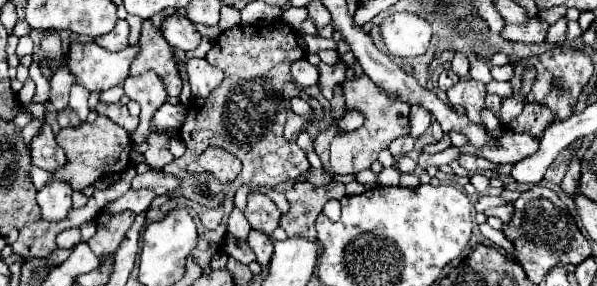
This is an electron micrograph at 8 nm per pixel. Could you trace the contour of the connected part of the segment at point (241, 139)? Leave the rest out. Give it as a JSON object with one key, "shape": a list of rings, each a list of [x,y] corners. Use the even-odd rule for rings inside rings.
{"shape":[[[269,23],[263,27],[237,25],[223,31],[213,47],[207,51],[207,61],[225,73],[219,87],[211,91],[207,99],[193,99],[187,119],[179,129],[187,151],[175,163],[187,167],[191,159],[201,155],[207,147],[223,147],[241,159],[241,177],[227,187],[227,193],[241,183],[249,183],[253,189],[273,187],[281,181],[297,179],[311,167],[307,155],[295,141],[283,139],[285,125],[285,103],[281,99],[281,89],[285,81],[291,81],[291,63],[303,59],[305,53],[297,43],[295,51],[295,29],[285,23]]]}

